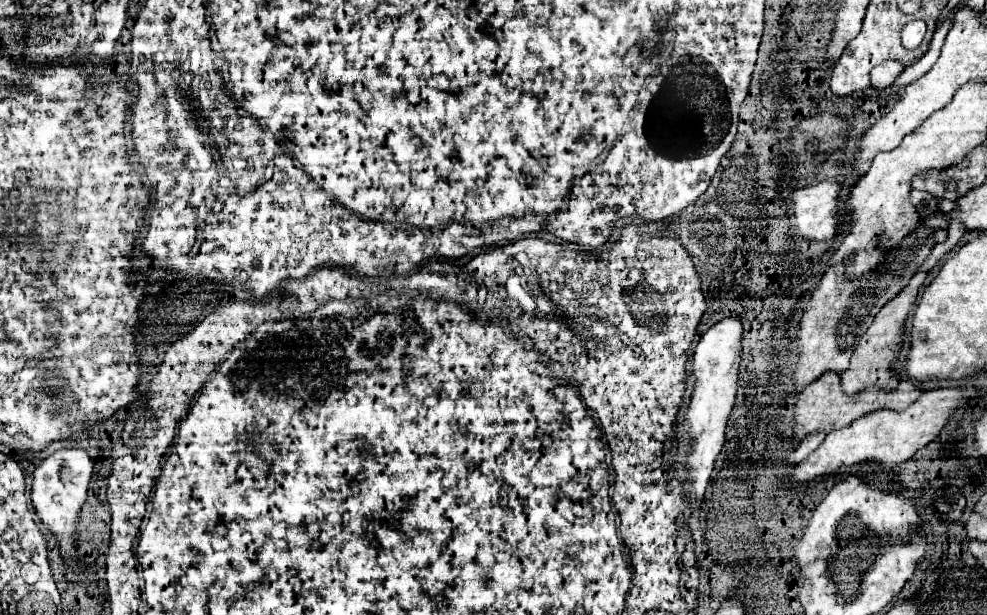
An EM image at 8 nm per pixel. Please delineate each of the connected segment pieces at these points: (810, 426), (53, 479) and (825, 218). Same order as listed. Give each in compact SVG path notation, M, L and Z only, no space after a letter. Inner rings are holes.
M822 375L822 379L816 379L806 391L802 391L796 399L796 403L792 405L794 411L794 427L792 427L792 439L796 441L804 441L808 435L816 433L816 431L836 431L842 427L848 427L850 423L854 423L856 419L880 411L880 409L892 409L892 411L904 411L908 405L912 405L918 395L920 395L920 387L910 381L910 379L902 379L898 389L892 391L890 395L886 395L886 391L878 391L878 387L870 387L870 391L864 391L862 395L854 395L854 399L846 399L842 387L840 387L840 377L838 375Z
M62 449L62 451L54 451L46 459L42 459L40 465L36 467L34 479L32 479L32 505L38 511L40 519L46 523L46 527L56 535L56 539L60 543L60 553L70 567L66 571L68 581L78 579L74 575L74 565L76 565L74 533L76 533L76 519L78 519L80 507L86 501L90 477L92 477L92 461L88 457L88 451Z
M822 181L794 191L790 221L794 237L802 241L828 241L838 227L838 183Z

